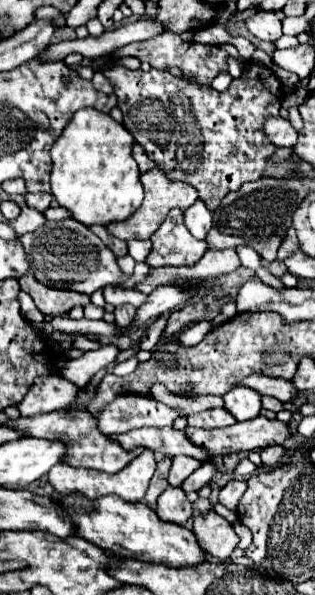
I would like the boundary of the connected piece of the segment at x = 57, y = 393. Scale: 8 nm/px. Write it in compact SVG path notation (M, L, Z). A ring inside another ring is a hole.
M46 374L34 380L28 394L20 402L22 416L66 410L78 396L80 388L62 374Z

